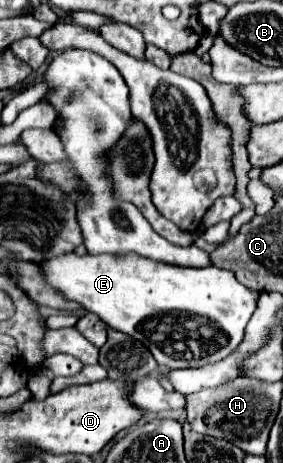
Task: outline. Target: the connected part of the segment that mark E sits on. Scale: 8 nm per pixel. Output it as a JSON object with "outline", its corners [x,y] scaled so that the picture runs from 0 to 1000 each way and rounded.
{"outline":[[[269,546],[233,555],[191,555],[155,572],[163,607],[226,633],[233,646],[276,650],[297,667],[346,676],[396,711],[431,715],[459,728],[481,728],[509,741],[558,788],[587,788],[608,797],[629,793],[714,793],[735,784],[784,780],[806,771],[855,737],[862,711],[905,672],[905,654],[919,633],[862,620],[834,607],[827,585],[770,581],[770,577],[615,577],[558,564],[523,564],[509,555],[452,551],[452,555],[396,555],[396,551],[304,551],[276,555]]]}

